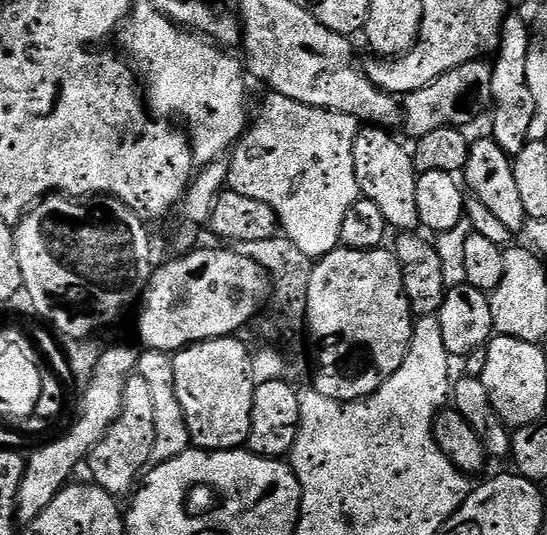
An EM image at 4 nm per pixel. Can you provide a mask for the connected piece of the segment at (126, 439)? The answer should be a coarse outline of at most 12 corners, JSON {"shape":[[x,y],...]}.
{"shape":[[123,387],[119,417],[85,468],[97,487],[130,497],[151,464],[153,394]]}

